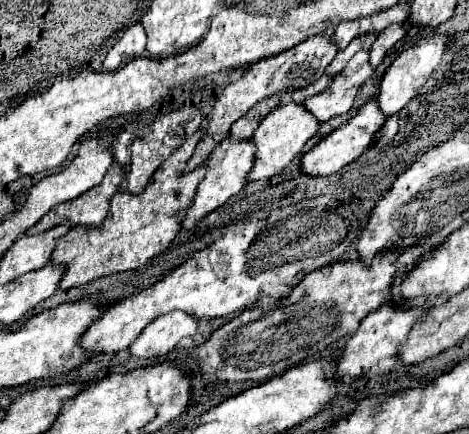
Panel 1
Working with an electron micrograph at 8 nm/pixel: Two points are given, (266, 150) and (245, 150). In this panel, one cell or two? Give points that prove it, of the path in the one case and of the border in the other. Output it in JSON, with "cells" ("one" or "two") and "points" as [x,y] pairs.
{"cells":"two","points":[[248,182],[248,176],[250,176],[251,171],[254,169],[255,166],[256,145],[252,136]]}

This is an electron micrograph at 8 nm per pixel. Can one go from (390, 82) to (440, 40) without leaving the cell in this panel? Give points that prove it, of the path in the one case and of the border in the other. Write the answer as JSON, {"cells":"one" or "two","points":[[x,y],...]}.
{"cells":"one","points":[[413,68],[436,49]]}

